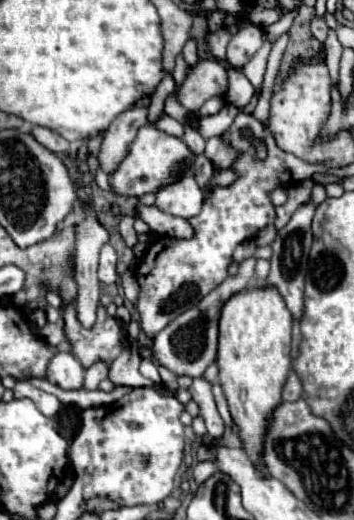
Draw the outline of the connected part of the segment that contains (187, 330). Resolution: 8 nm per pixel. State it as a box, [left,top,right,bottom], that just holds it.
[153,258,255,378]

